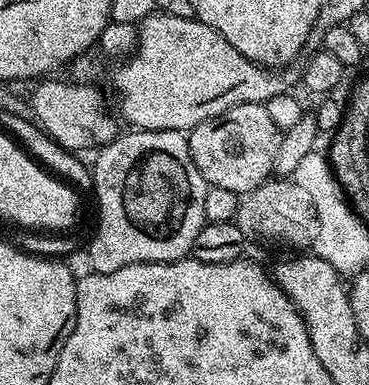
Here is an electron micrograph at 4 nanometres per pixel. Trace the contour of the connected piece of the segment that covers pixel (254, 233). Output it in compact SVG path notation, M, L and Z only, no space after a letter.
M284 177L269 179L258 189L241 196L235 220L239 229L249 240L280 241L296 251L307 250L316 236L316 214L313 201L306 189Z

